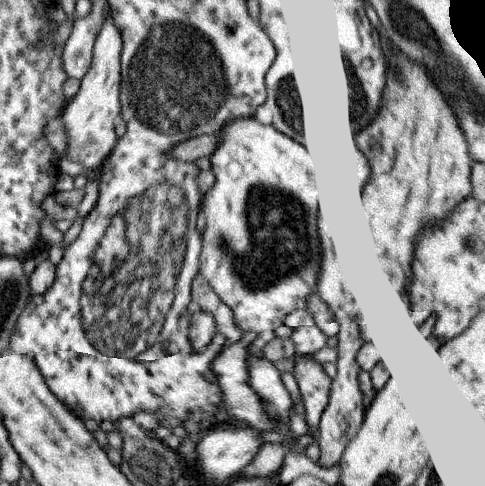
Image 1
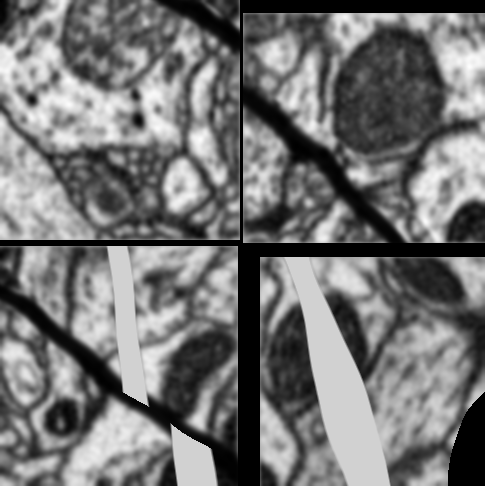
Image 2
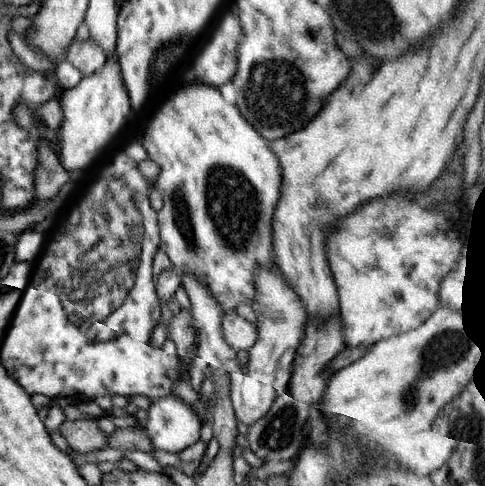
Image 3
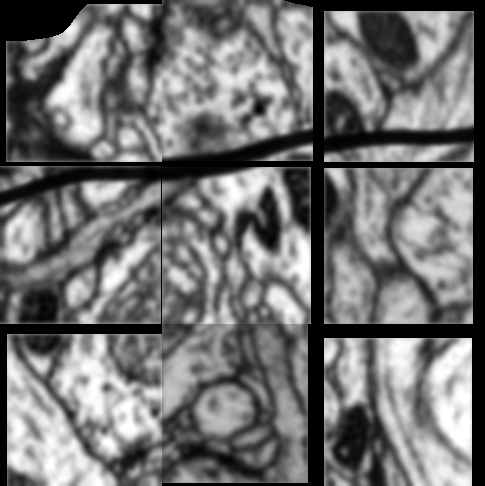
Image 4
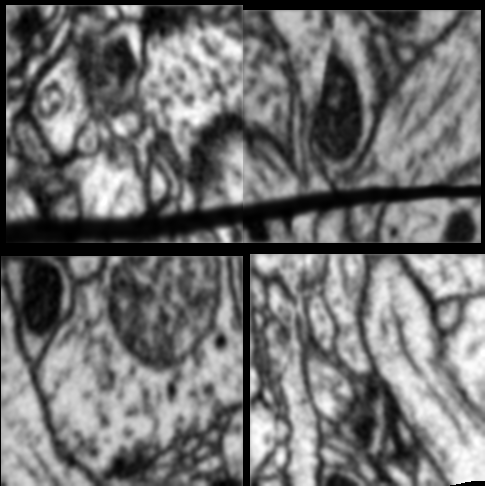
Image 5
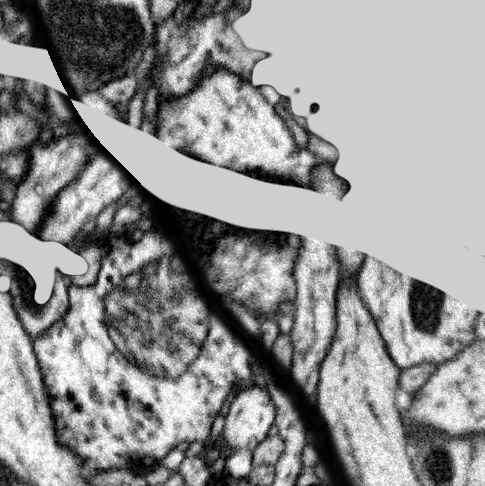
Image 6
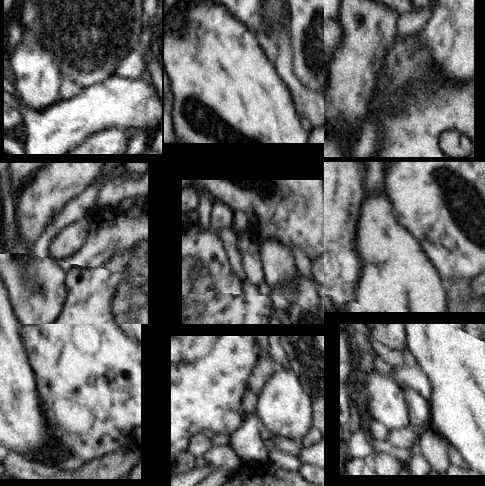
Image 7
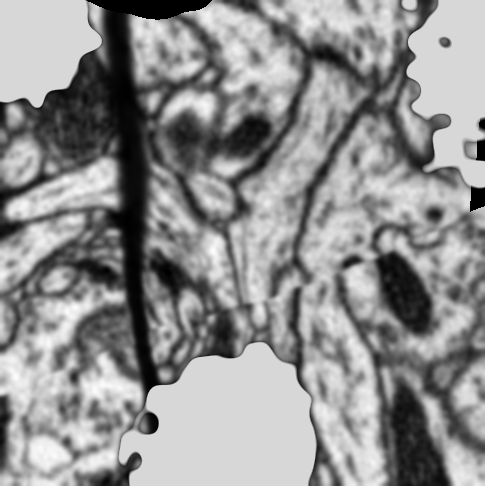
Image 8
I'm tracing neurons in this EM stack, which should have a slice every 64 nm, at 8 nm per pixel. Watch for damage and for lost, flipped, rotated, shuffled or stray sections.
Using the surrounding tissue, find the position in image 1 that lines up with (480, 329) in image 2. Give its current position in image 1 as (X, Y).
(454, 61)

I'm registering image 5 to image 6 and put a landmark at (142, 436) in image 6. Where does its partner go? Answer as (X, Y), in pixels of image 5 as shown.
(139, 438)

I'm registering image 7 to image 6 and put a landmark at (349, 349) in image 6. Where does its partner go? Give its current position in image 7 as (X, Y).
(385, 279)

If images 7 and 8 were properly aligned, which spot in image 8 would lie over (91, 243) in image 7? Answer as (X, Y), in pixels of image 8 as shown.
(73, 289)

